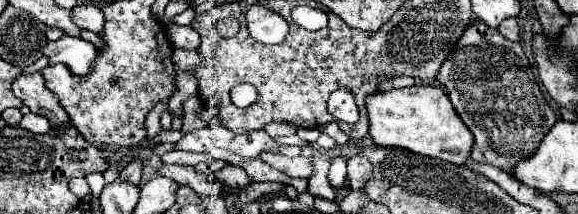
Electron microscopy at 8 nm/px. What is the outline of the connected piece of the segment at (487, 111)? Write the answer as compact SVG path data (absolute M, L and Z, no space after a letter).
M476 20L460 38L456 50L448 56L448 60L442 64L436 80L446 88L458 116L464 120L464 124L474 134L474 146L472 146L472 160L478 164L492 164L506 174L512 172L512 168L520 162L532 156L536 148L540 146L540 140L548 134L552 124L556 124L558 116L550 108L550 104L544 100L540 86L536 84L534 72L528 64L528 58L522 50L522 46L510 40L504 40L498 30L488 28L482 24L482 20Z

